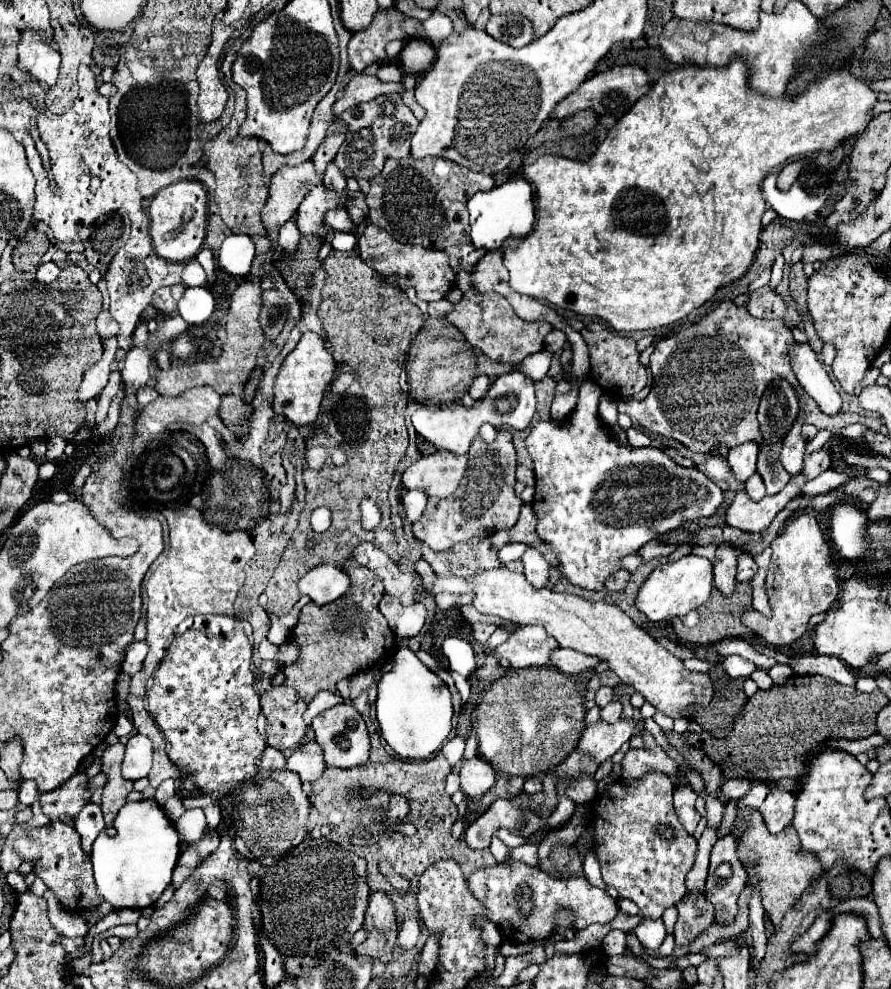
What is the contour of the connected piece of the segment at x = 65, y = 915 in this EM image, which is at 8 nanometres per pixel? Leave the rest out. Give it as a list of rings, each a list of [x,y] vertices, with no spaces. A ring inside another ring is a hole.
[[[47,890],[43,896],[47,900],[47,906],[49,906],[49,920],[51,920],[53,928],[57,930],[57,934],[67,936],[67,938],[87,936],[89,926],[85,924],[81,914],[69,912],[63,906],[59,906],[59,902],[55,902],[55,896],[51,890]]]

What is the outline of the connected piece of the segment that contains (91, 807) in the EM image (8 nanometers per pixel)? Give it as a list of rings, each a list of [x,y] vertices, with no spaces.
[[[89,802],[87,806],[83,806],[83,810],[77,814],[75,818],[75,830],[79,832],[81,836],[81,846],[87,854],[91,854],[91,844],[95,842],[97,834],[105,828],[105,822],[103,822],[103,814],[101,814],[101,808],[93,802]]]

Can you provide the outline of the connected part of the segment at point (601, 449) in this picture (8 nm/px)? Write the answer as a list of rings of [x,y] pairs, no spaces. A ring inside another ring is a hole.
[[[585,380],[579,390],[577,408],[569,416],[569,424],[559,428],[553,422],[537,422],[525,440],[537,476],[533,510],[539,522],[535,532],[541,540],[553,544],[561,562],[561,572],[569,582],[587,590],[601,590],[605,578],[619,570],[619,560],[623,556],[635,554],[657,534],[677,530],[685,522],[713,516],[723,502],[723,490],[697,468],[675,464],[659,448],[619,446],[611,428],[607,428],[597,414],[599,396],[601,388],[593,380]]]

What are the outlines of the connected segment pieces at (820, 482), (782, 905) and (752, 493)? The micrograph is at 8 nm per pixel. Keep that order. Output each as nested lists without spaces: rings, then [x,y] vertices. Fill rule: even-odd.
[[[827,470],[823,474],[819,474],[817,478],[809,480],[803,488],[801,488],[801,494],[803,496],[815,496],[815,494],[827,494],[827,492],[833,492],[837,490],[839,486],[843,486],[845,482],[849,482],[849,474],[845,472],[839,472],[839,470]]]
[[[751,810],[749,826],[737,840],[737,850],[739,850],[739,860],[743,862],[747,872],[759,874],[759,890],[763,896],[763,908],[771,916],[775,928],[781,926],[785,912],[797,904],[797,898],[801,898],[801,894],[807,890],[807,886],[811,886],[823,874],[821,862],[811,852],[803,852],[793,826],[787,826],[785,830],[781,830],[779,834],[773,836],[773,834],[769,834],[769,830],[757,810]]]
[[[755,472],[747,482],[745,482],[745,492],[749,494],[749,498],[753,498],[753,500],[761,500],[763,496],[765,496],[765,486],[763,486],[763,480],[761,480],[761,476]]]

